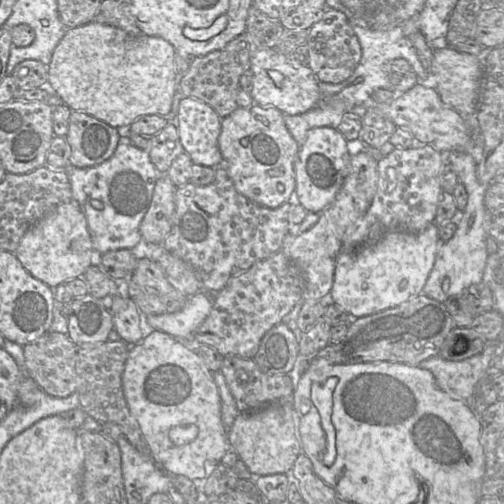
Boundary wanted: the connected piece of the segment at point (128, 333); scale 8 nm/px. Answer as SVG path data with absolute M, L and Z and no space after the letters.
M115 296L111 300L110 311L113 315L114 330L121 340L128 345L134 345L143 339L140 329L140 311L129 296Z

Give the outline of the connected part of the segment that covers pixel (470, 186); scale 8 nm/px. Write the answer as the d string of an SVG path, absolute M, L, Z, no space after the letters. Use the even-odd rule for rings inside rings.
M451 151L445 154L445 160L453 166L459 181L465 187L468 201L463 213L457 211L459 220L452 238L446 242L440 242L433 268L423 287L423 294L441 303L451 296L466 293L471 285L482 283L489 256L486 238L490 211L484 205L484 197L489 184L482 184L478 181L476 160L471 153Z

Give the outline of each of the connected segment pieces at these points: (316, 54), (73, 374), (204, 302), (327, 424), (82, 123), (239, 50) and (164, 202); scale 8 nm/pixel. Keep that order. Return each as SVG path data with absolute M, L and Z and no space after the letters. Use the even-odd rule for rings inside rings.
M327 7L322 19L309 28L307 39L309 49L308 67L318 81L339 84L347 80L355 71L362 57L359 40L345 13Z
M47 331L31 343L23 346L25 373L48 395L66 398L77 393L78 375L76 361L78 345L68 336L55 331Z
M201 291L188 297L185 306L178 312L146 315L148 323L177 340L192 340L195 330L208 317L213 307L211 292Z
M329 377L325 382L314 382L311 390L312 403L319 411L321 425L326 434L326 450L323 463L332 466L336 460L336 430L331 421L333 410L333 393L338 384L337 377Z
M72 111L65 136L71 148L70 163L78 168L93 167L108 160L120 142L119 130L83 112Z
M245 32L231 40L223 49L193 58L186 74L180 78L180 90L185 97L201 100L211 106L224 118L239 106L236 98L240 89L240 77L250 69L250 59L254 47L249 35Z
M159 173L149 209L139 227L143 240L161 244L170 232L175 214L176 190L170 178Z

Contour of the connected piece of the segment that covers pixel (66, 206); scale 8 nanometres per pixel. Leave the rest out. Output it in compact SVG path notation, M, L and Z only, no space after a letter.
M76 200L62 203L48 212L23 235L14 254L35 278L55 288L70 279L82 277L91 266L93 244L86 217Z

